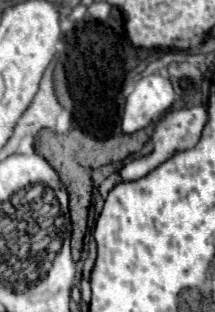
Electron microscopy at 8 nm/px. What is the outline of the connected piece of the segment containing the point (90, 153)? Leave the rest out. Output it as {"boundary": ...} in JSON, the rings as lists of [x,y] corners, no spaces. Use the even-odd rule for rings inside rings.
{"boundary":[[[44,130],[38,140],[36,140],[36,152],[40,156],[44,156],[48,160],[48,164],[52,164],[52,168],[56,170],[56,174],[60,176],[62,184],[68,190],[70,196],[70,220],[72,220],[72,258],[78,262],[80,252],[82,252],[82,240],[84,240],[84,232],[86,232],[86,218],[88,218],[88,206],[90,206],[90,198],[92,198],[92,186],[90,184],[90,172],[102,164],[108,162],[122,162],[126,156],[130,156],[132,152],[138,152],[146,140],[148,134],[144,134],[146,130],[140,130],[134,134],[134,140],[130,134],[122,134],[118,138],[110,138],[108,142],[100,142],[94,140],[90,136],[86,136],[80,130],[72,130],[72,134],[54,134],[50,130]],[[142,132],[142,136],[140,136]],[[86,174],[86,176],[84,176]]]}

